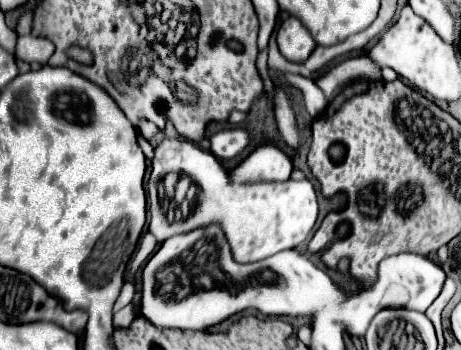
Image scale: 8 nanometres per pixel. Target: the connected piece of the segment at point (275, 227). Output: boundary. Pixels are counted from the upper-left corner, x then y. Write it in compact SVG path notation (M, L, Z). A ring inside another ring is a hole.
M185 138L163 140L155 148L155 162L151 166L147 196L149 196L147 226L159 244L171 236L217 224L225 232L233 258L237 262L257 262L281 250L297 248L307 240L319 216L317 194L311 180L305 178L305 180L285 180L285 182L253 182L253 184L247 182L233 186L233 182L229 180L229 170L223 168L219 158L213 156L211 152L201 150L195 142ZM167 174L189 176L201 190L195 214L170 224L157 196L157 186Z

